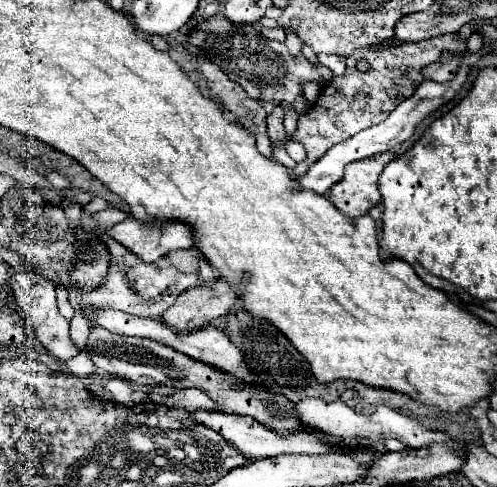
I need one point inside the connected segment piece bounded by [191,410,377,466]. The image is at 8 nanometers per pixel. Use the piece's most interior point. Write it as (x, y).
(255, 441)

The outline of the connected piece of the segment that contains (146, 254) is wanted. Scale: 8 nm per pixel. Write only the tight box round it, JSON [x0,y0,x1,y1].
[105,218,193,264]

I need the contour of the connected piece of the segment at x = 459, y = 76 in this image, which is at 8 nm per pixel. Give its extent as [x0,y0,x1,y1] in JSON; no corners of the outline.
[297,64,471,196]

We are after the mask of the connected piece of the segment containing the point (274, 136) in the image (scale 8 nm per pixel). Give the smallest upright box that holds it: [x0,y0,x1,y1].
[267,106,285,142]

